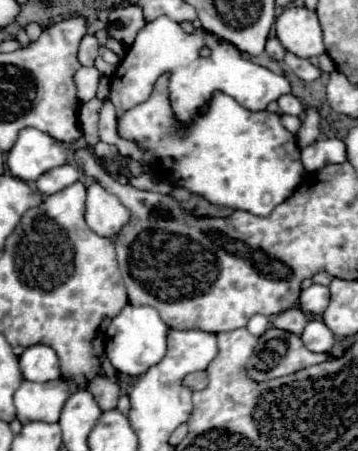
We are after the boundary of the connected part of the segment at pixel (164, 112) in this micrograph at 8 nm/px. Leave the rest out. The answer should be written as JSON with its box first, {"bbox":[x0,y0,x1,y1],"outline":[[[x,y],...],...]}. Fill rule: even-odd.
{"bbox":[118,78,304,216],"outline":[[[158,78],[148,102],[134,106],[118,120],[118,134],[150,150],[176,188],[188,188],[212,204],[246,210],[256,216],[268,216],[298,188],[304,176],[296,136],[280,124],[280,116],[250,112],[222,92],[210,100],[210,106],[194,126],[182,132],[170,110],[168,86]]]}

